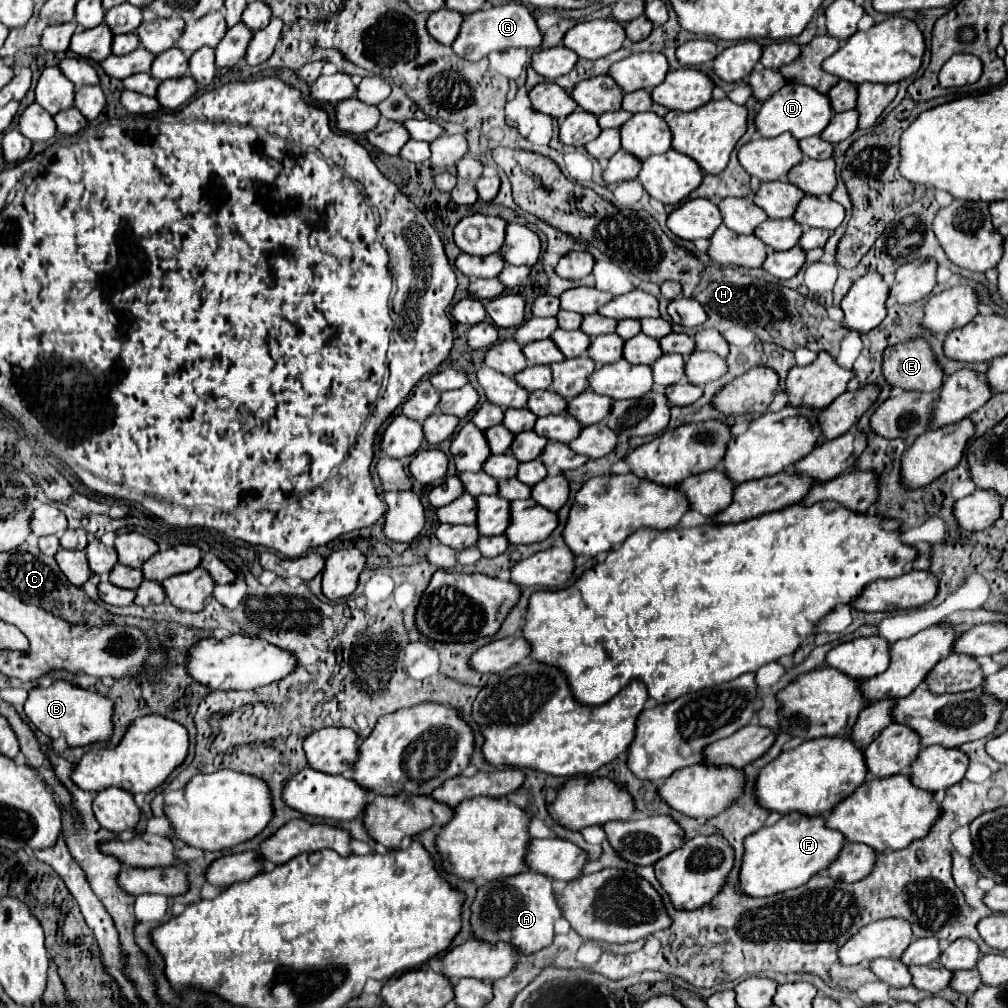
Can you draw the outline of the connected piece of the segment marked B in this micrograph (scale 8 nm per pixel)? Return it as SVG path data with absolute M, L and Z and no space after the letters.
M56 680L48 688L32 688L24 704L28 720L50 740L64 738L70 748L82 748L98 742L108 742L114 732L114 702L98 692L84 690L66 680Z

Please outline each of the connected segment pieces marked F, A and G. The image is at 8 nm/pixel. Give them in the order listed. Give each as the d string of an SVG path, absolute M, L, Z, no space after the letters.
M790 812L776 824L764 826L744 840L746 854L740 870L740 890L748 896L772 896L806 884L814 874L824 872L846 844L844 834L826 826L826 816L804 816Z
M526 870L518 876L490 880L480 886L472 902L474 938L484 942L510 942L520 954L532 954L552 944L554 922L562 918L562 908L554 892L554 880L536 870Z
M508 2L502 6L492 6L492 8L484 8L478 10L474 14L468 14L460 36L454 40L452 48L456 50L456 54L460 54L460 58L466 58L470 62L478 62L484 56L488 56L492 50L508 50L508 48L540 48L542 44L542 32L532 16L532 12L520 4L520 2Z

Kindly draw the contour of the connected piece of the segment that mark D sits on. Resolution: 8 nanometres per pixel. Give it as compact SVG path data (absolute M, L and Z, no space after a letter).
M788 82L784 88L780 88L772 98L768 98L762 104L762 110L756 116L756 128L764 138L774 138L782 132L790 132L794 138L802 140L808 136L818 136L824 132L824 126L832 120L834 110L828 102L828 96L802 84Z

